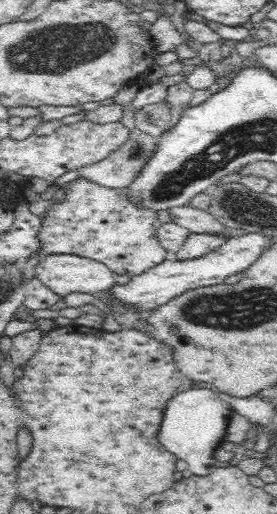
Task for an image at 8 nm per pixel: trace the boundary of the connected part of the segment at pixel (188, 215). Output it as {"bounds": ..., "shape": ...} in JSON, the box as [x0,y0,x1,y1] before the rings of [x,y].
{"bounds":[168,206,229,236],"shape":[[[181,206],[168,209],[172,221],[188,229],[190,233],[207,233],[226,236],[229,229],[225,227],[208,210],[201,210],[192,206]]]}

